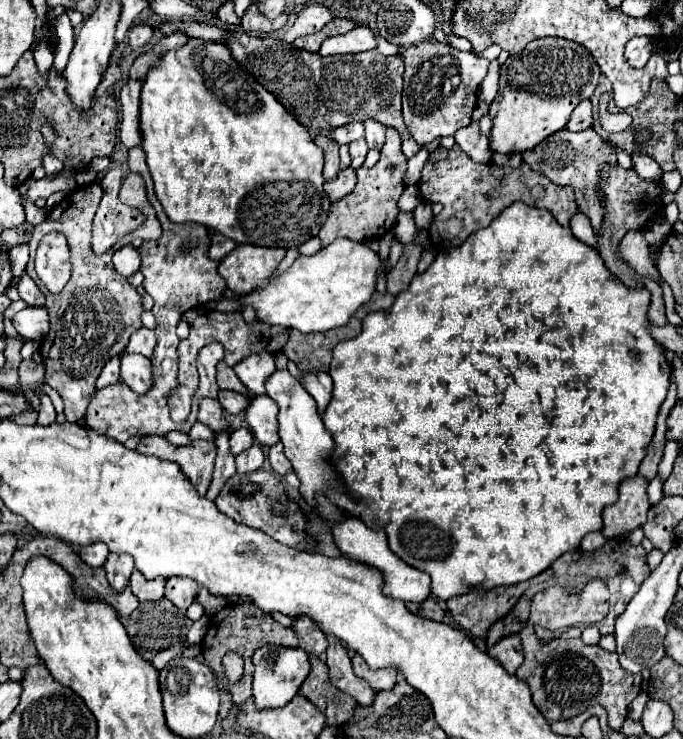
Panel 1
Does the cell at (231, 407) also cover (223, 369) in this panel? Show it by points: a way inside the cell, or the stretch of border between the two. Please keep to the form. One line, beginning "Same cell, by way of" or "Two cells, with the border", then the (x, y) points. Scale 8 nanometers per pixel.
Two cells, with the border (220, 390), (233, 390), (238, 391), (242, 394), (249, 395)

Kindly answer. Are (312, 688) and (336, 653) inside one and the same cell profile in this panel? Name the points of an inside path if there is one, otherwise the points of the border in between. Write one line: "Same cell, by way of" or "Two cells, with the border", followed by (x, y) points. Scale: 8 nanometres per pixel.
Two cells, with the border (326, 663), (331, 683), (335, 687), (337, 687), (337, 689), (343, 691), (343, 693), (350, 695), (358, 704)

